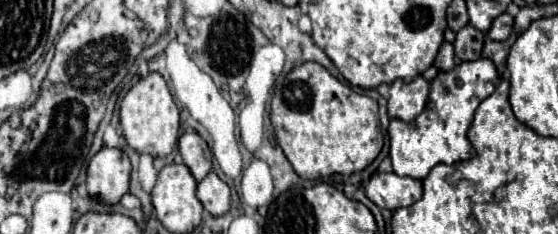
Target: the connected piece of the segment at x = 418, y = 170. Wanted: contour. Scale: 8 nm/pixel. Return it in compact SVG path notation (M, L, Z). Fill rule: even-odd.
M480 58L474 62L460 62L450 72L440 72L432 80L432 92L424 112L412 122L404 124L402 120L390 120L390 158L394 172L398 176L426 178L436 164L456 164L476 156L472 144L466 138L466 130L472 124L474 112L484 98L488 98L498 84L496 68L490 60Z

